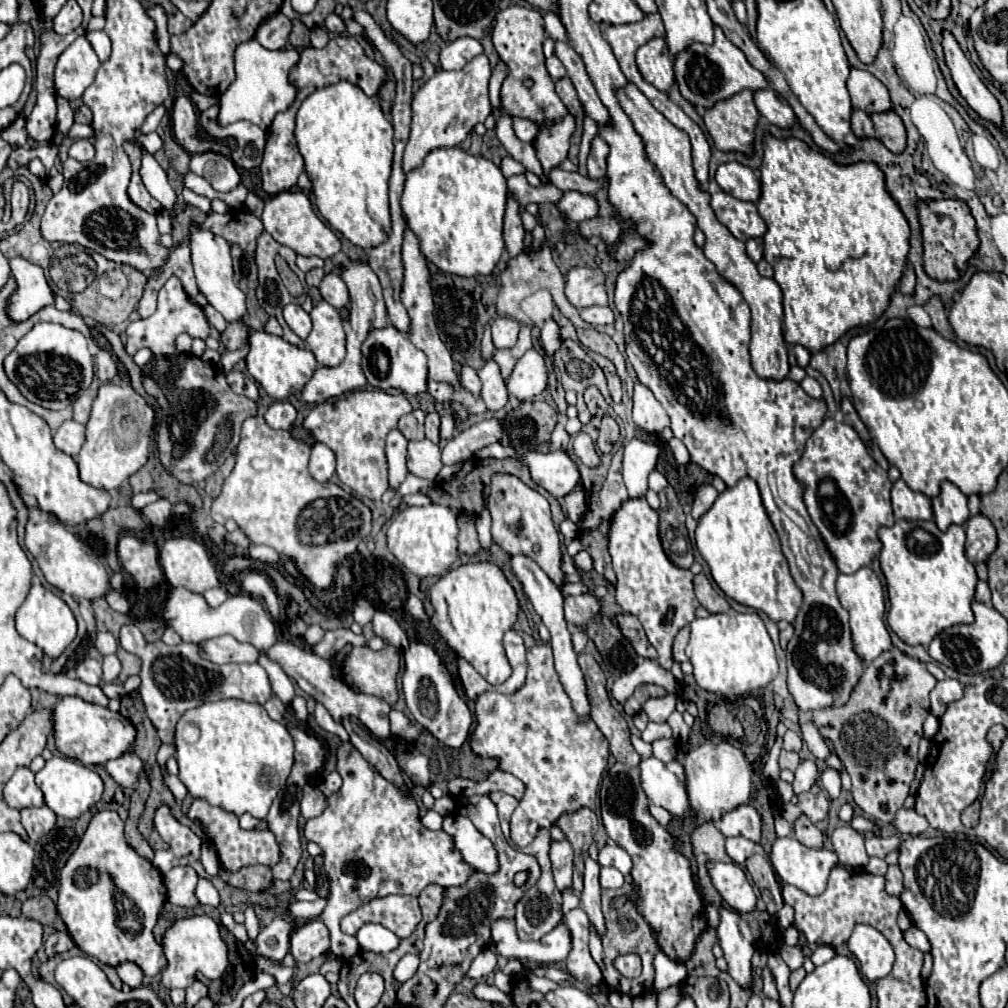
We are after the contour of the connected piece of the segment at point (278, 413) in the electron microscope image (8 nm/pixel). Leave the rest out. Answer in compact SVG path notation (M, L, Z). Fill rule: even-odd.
M276 401L268 407L264 419L274 429L288 429L296 419L296 409L288 401Z

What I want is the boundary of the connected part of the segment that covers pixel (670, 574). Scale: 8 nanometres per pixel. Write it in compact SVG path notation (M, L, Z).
M644 497L628 499L612 515L608 537L616 573L616 601L624 611L638 615L648 641L658 651L658 665L670 669L674 663L672 641L676 633L694 619L694 611L700 603L692 589L692 571L676 567L668 559L662 549L658 525L658 509L652 509Z

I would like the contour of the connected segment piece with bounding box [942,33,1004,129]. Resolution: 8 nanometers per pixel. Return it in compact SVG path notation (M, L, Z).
M944 33L942 39L944 55L946 55L946 65L952 73L952 79L960 91L960 95L966 99L966 103L984 119L994 123L998 129L1002 129L1002 109L998 99L986 89L986 85L980 81L980 77L974 73L970 61L962 53L960 45L950 33Z

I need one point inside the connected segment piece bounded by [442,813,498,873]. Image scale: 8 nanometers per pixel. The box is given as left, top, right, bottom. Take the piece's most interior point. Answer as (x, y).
(475, 849)

